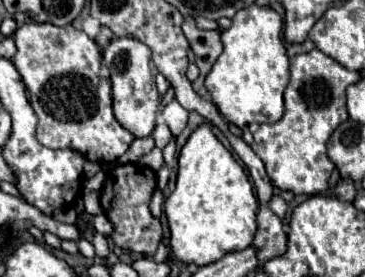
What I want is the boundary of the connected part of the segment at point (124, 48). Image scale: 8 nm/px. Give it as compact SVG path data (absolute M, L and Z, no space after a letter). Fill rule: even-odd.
M117 37L103 49L103 61L109 69L113 83L113 113L117 121L135 137L151 135L159 107L159 93L151 79L149 55L151 51L147 49L147 45L143 45L139 39L133 37Z

